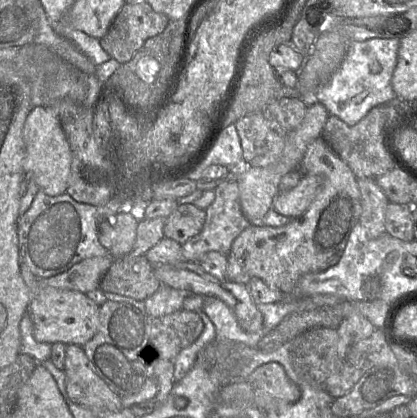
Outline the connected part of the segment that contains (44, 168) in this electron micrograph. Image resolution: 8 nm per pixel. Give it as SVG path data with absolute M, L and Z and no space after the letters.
M48 106L32 108L24 124L23 136L26 145L26 156L23 163L24 173L31 173L39 190L49 196L65 193L68 188L72 152L54 110Z

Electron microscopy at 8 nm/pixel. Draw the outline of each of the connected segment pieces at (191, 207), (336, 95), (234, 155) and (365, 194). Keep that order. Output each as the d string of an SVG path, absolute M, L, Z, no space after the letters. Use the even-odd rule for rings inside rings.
M181 204L166 218L164 237L183 245L199 234L204 226L206 212L195 204Z
M399 38L349 41L344 60L330 79L318 89L316 100L326 107L330 115L339 117L348 125L355 125L373 107L386 104L397 97L391 79L397 64L399 44ZM372 61L379 62L381 70L378 73L371 71Z
M230 124L222 130L215 146L201 163L189 173L179 176L174 180L190 178L200 181L203 178L202 173L204 169L215 164L226 166L230 170L237 169L242 164L245 164L241 140L235 124Z
M357 178L357 183L362 206L359 222L369 238L378 238L386 232L385 213L390 201L374 178Z

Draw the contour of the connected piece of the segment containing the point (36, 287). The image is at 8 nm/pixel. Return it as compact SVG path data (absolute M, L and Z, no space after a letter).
M20 264L21 276L32 291L27 313L33 323L33 336L37 342L65 345L74 344L83 347L93 338L99 327L99 307L86 294L74 290L62 290L53 287L40 288L40 279L27 264Z

